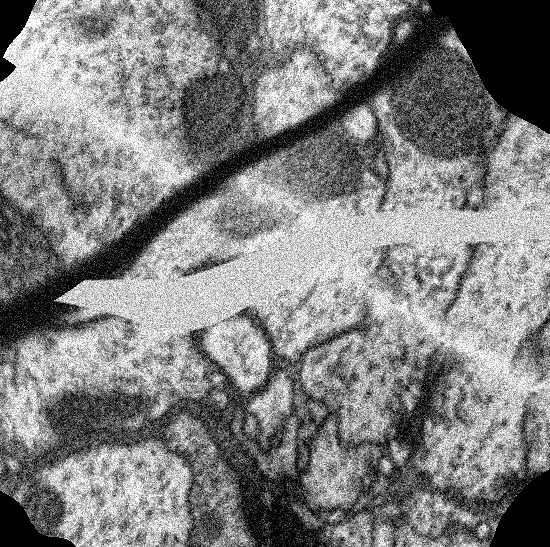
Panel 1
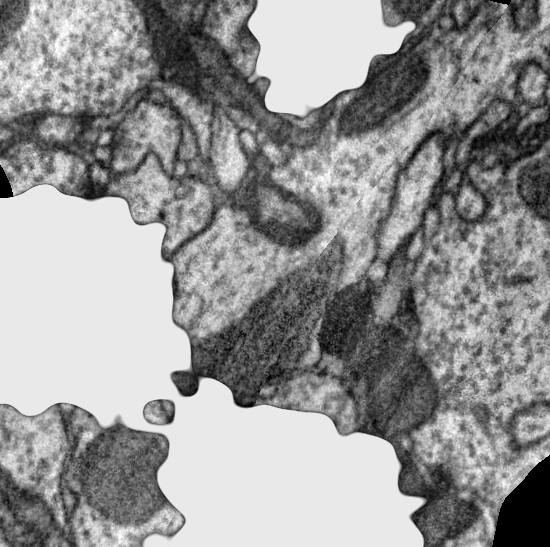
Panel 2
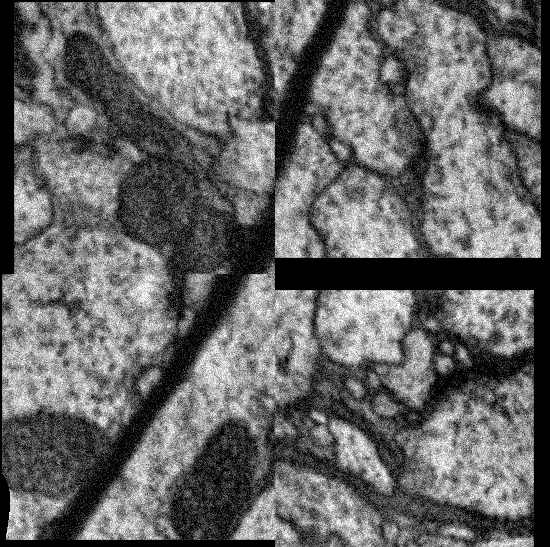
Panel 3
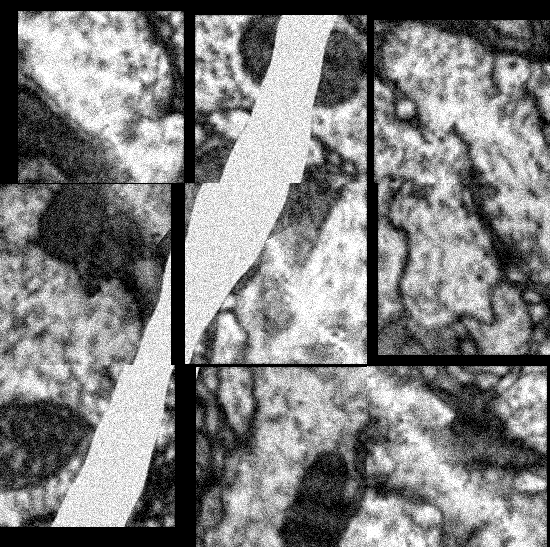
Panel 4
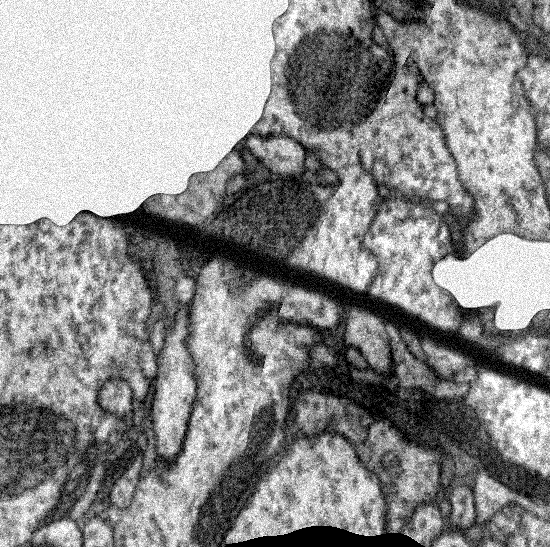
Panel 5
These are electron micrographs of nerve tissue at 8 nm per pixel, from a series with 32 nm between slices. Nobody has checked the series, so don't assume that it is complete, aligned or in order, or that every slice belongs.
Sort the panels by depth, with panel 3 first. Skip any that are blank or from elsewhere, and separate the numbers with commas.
3, 4, 2, 5, 1

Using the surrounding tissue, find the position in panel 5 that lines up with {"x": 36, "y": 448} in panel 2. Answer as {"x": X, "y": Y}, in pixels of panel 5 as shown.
{"x": 439, "y": 41}

